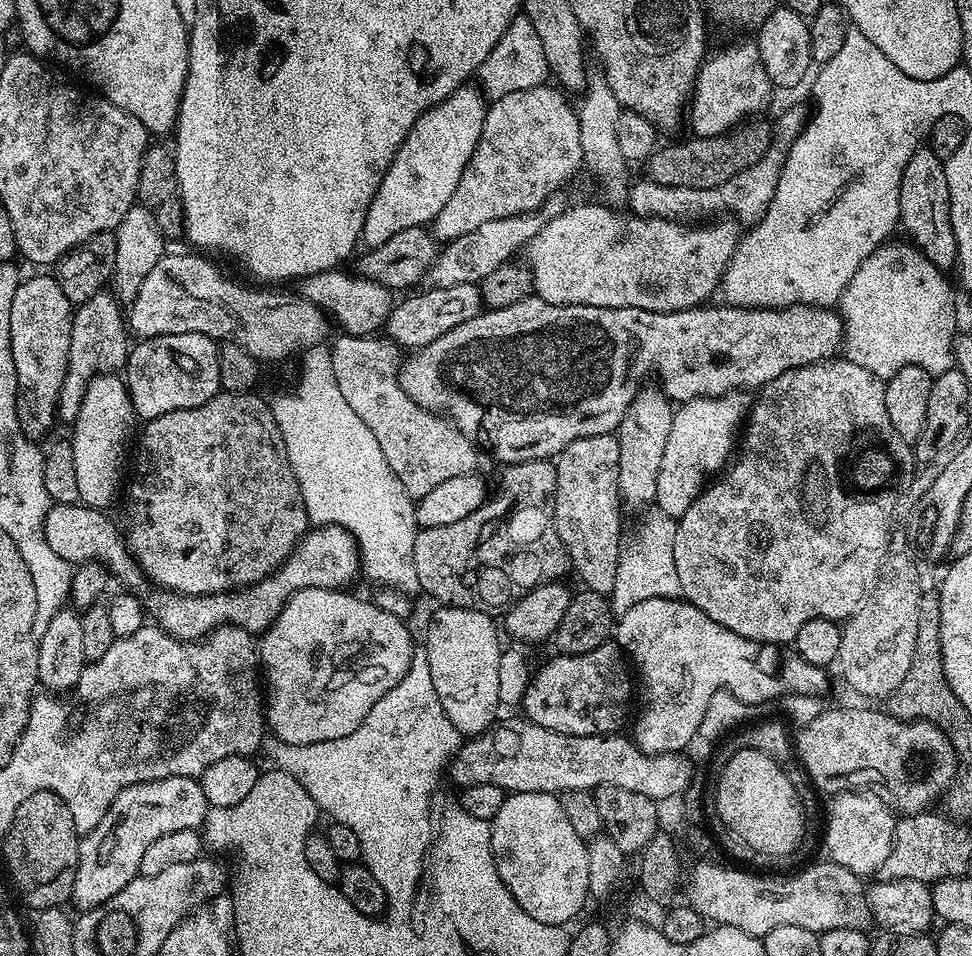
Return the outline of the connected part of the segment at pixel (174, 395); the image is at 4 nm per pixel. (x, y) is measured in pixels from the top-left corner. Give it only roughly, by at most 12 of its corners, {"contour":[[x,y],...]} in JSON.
{"contour":[[206,334],[139,341],[126,365],[137,417],[202,406],[220,387]]}

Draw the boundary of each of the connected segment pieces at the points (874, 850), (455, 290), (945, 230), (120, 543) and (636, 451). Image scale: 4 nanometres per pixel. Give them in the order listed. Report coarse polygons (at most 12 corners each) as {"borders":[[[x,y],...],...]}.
{"borders":[[[868,790],[831,797],[827,859],[876,876],[897,817]],[[474,284],[430,288],[393,307],[387,335],[430,346],[480,315]],[[913,151],[900,224],[934,267],[956,267],[945,161]],[[52,504],[44,537],[73,566],[103,564],[139,590],[146,577],[108,514]],[[637,393],[618,429],[625,505],[651,505],[673,401]]]}

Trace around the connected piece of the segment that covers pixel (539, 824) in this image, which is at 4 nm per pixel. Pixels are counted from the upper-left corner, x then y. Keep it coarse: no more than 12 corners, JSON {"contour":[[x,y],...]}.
{"contour":[[551,792],[505,795],[492,853],[514,902],[568,926],[589,845]]}

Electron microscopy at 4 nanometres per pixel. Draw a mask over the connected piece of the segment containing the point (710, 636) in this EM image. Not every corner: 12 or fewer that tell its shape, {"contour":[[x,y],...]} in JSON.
{"contour":[[683,598],[615,621],[648,756],[695,741],[716,692],[820,696],[829,673]]}

